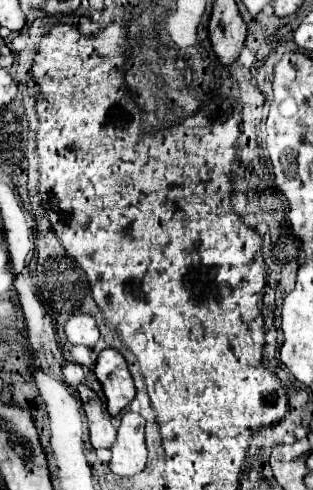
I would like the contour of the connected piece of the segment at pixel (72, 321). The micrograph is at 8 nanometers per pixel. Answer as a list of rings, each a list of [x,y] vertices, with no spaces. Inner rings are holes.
[[[77,314],[71,316],[65,324],[65,334],[71,344],[83,344],[83,346],[95,346],[99,340],[99,328],[95,324],[95,318],[89,314]]]

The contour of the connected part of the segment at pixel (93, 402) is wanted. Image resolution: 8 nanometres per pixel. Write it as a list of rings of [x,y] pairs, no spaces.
[[[79,386],[79,398],[83,402],[87,420],[89,420],[89,438],[93,448],[111,448],[115,442],[115,426],[111,424],[111,416],[107,414],[101,398],[89,388],[89,386]]]

